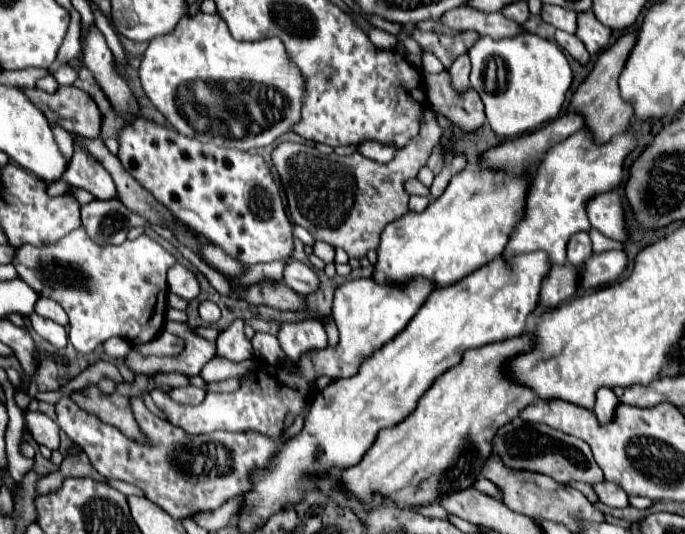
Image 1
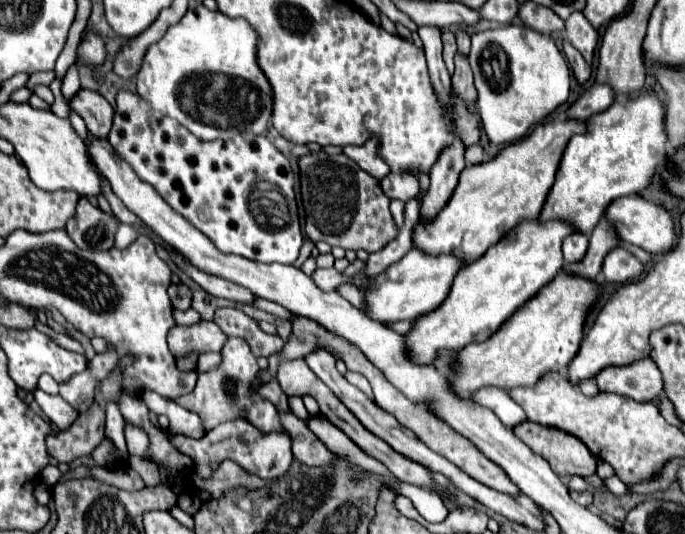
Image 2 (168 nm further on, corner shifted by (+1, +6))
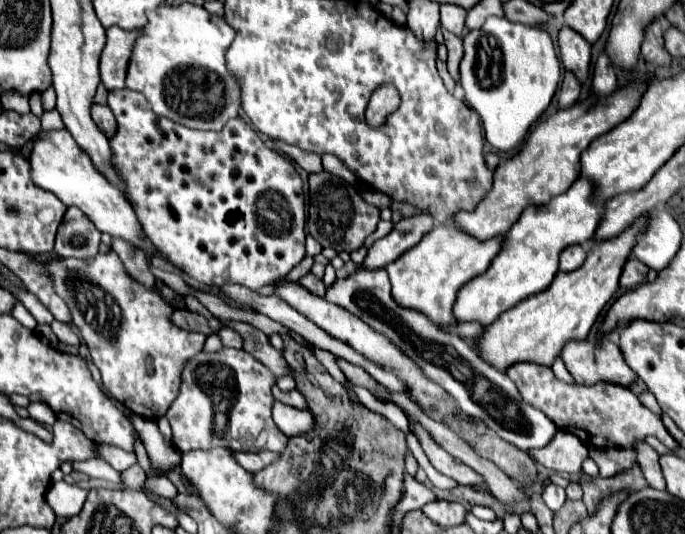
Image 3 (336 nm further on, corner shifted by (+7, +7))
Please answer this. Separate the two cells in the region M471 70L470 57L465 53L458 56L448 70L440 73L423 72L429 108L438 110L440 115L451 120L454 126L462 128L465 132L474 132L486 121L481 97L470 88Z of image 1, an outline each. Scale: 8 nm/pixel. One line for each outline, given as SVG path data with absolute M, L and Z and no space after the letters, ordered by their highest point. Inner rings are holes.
M468 53L462 54L455 59L455 62L449 67L448 74L452 78L452 86L457 92L464 92L470 87L470 72L472 65Z
M448 70L440 73L423 72L429 108L451 120L465 132L474 132L485 123L486 117L481 97L473 88L457 92L452 86Z

